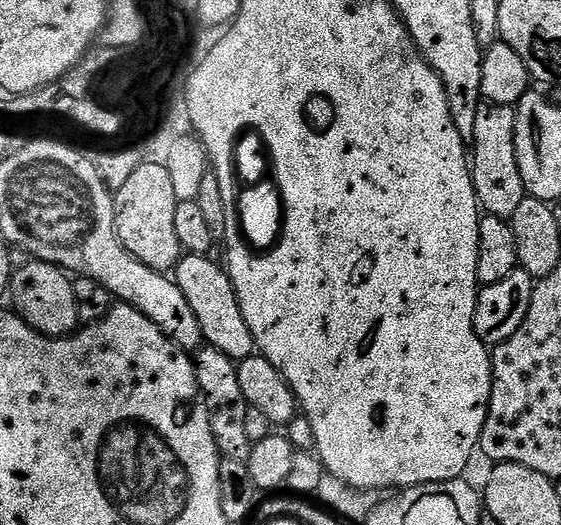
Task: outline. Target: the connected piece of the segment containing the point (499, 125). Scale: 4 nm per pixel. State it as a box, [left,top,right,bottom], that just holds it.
[471,101,528,219]

